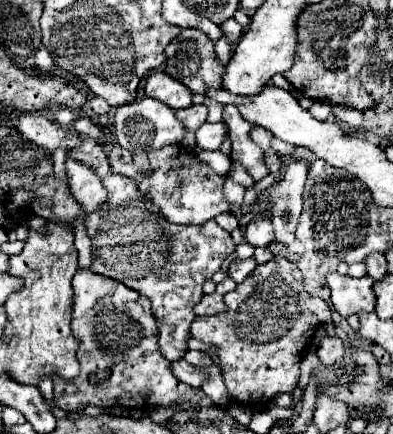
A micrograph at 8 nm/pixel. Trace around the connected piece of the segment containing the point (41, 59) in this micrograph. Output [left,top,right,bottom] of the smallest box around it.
[36,47,54,73]

